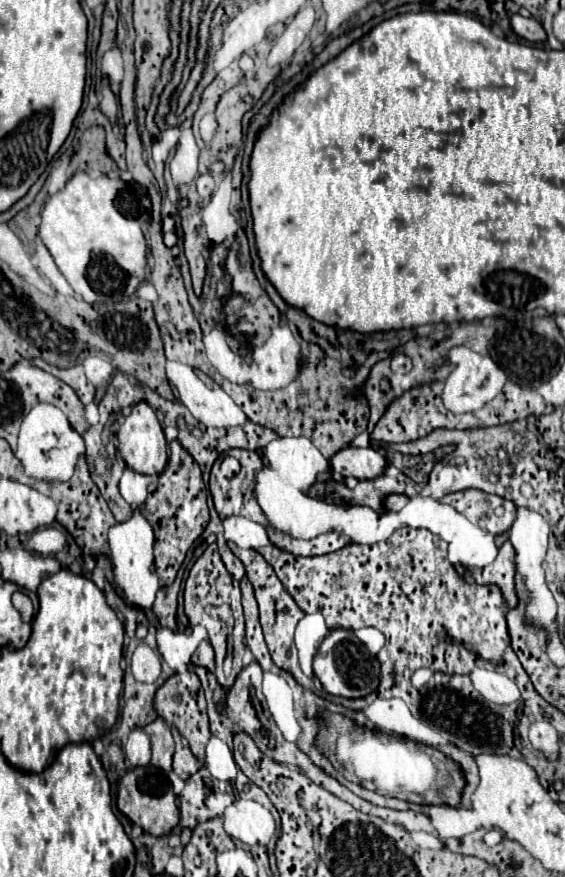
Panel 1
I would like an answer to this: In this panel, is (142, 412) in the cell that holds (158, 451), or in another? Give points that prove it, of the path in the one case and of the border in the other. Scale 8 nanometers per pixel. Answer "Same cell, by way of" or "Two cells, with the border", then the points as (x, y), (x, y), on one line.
Same cell, by way of (154, 429)

